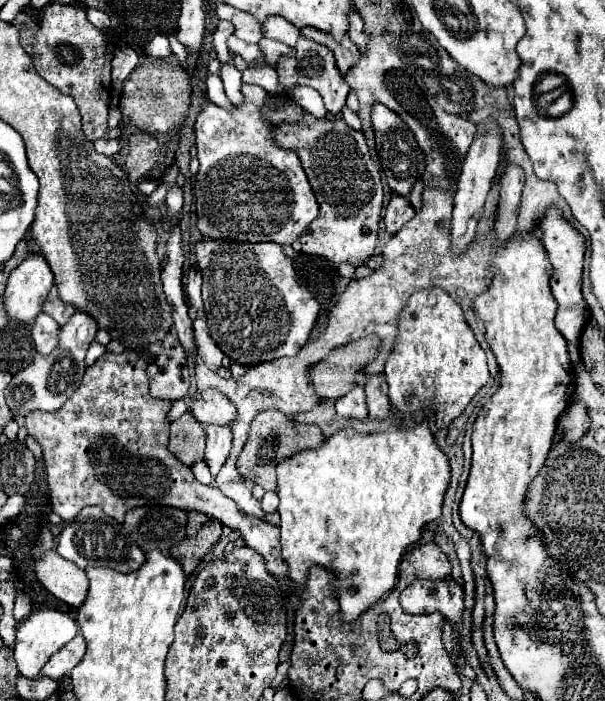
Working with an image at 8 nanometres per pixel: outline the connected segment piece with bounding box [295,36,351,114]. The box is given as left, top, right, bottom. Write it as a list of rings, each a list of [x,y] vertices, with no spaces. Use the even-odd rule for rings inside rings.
[[[305,36],[299,38],[295,50],[297,50],[299,84],[315,88],[323,96],[325,108],[331,114],[341,112],[351,88],[347,86],[343,74],[335,66],[331,50],[323,44],[307,40]]]

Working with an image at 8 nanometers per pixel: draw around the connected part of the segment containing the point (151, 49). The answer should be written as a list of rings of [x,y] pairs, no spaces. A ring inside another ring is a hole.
[[[163,34],[153,36],[153,40],[143,46],[143,52],[145,52],[145,56],[149,56],[153,60],[159,60],[159,58],[169,56],[171,54],[171,46],[169,46],[167,36],[163,36]]]

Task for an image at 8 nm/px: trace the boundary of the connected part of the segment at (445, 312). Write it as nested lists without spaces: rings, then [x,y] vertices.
[[[423,288],[411,294],[409,302],[399,314],[397,338],[385,362],[385,378],[389,384],[389,400],[401,412],[413,412],[425,406],[435,408],[437,428],[449,426],[471,402],[471,398],[489,382],[487,356],[469,324],[463,318],[461,306],[441,288]]]

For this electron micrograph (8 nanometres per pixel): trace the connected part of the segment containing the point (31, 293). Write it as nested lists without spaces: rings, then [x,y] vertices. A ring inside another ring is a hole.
[[[29,254],[11,274],[5,288],[5,310],[11,318],[33,322],[53,286],[53,272],[41,254]]]

